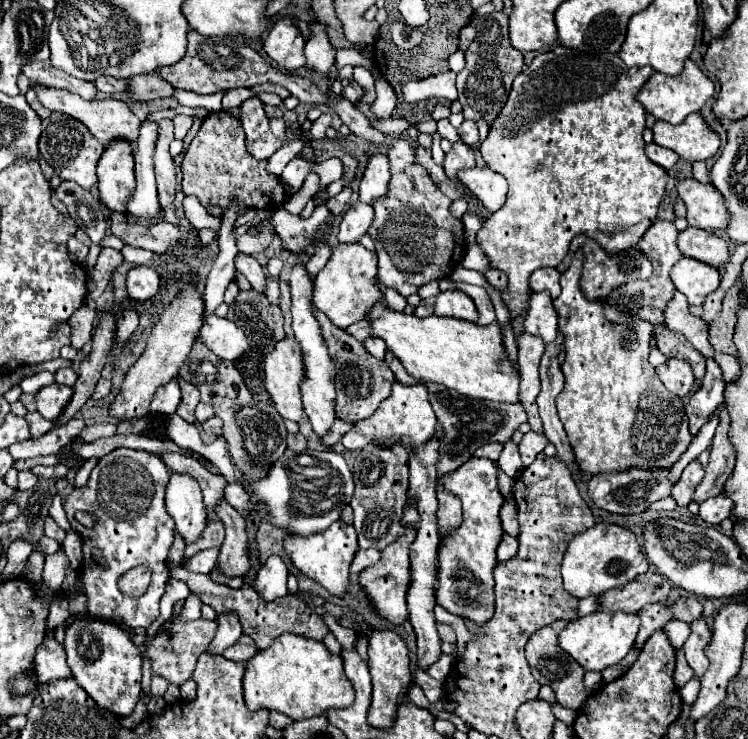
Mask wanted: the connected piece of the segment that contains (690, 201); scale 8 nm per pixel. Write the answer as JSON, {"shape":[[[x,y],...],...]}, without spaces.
{"shape":[[[686,178],[678,184],[678,196],[686,204],[686,220],[694,228],[724,230],[728,224],[728,212],[724,212],[724,200],[712,184],[700,184],[694,178]]]}

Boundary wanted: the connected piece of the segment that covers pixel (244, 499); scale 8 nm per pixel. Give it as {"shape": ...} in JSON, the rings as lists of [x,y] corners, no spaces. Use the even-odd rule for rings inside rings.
{"shape":[[[226,482],[224,498],[244,516],[244,508],[248,508],[248,494],[240,482]]]}

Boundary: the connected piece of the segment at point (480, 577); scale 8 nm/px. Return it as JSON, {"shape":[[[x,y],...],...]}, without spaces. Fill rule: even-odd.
{"shape":[[[470,458],[464,466],[452,472],[452,476],[444,476],[444,488],[452,490],[462,500],[464,522],[456,530],[456,536],[452,536],[452,540],[448,540],[448,544],[444,544],[444,548],[438,550],[440,572],[438,572],[436,602],[450,614],[466,618],[474,624],[484,624],[494,616],[492,572],[498,564],[496,548],[504,534],[498,516],[504,498],[498,490],[496,478],[498,478],[498,466],[490,460],[480,460],[480,458]],[[480,608],[488,608],[486,610],[488,614],[476,614],[482,612]]]}

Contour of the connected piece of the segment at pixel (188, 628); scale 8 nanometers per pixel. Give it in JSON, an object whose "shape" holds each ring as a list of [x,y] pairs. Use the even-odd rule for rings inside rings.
{"shape":[[[172,616],[170,620],[166,620],[160,630],[158,636],[152,642],[146,642],[146,652],[148,658],[152,662],[152,674],[166,678],[170,684],[184,684],[188,678],[192,678],[196,660],[202,652],[208,650],[208,644],[212,642],[216,632],[216,622],[214,620],[196,620],[196,622],[182,622],[180,616]]]}

